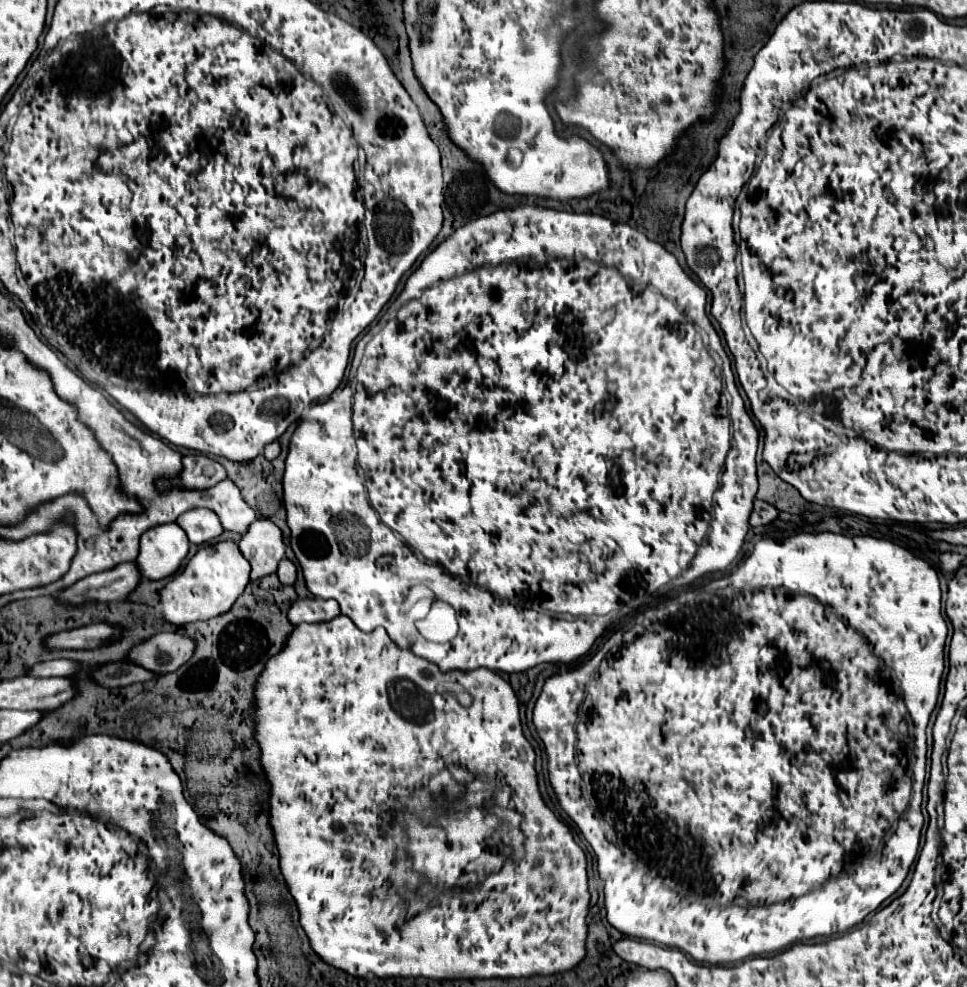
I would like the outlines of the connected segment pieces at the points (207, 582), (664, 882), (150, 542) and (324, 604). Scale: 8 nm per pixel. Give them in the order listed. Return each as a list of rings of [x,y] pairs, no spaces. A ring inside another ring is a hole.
[[[223,541],[223,543],[213,543],[207,547],[201,547],[189,559],[185,569],[163,587],[163,591],[161,591],[161,615],[167,623],[171,623],[175,627],[183,627],[183,625],[195,623],[195,621],[209,621],[221,613],[227,613],[229,607],[237,601],[237,597],[243,593],[247,583],[249,583],[249,565],[247,565],[247,559],[243,559],[243,555],[239,555],[237,543]]]
[[[799,533],[783,541],[761,539],[751,557],[739,569],[719,579],[717,587],[715,581],[711,581],[705,587],[685,591],[675,599],[639,613],[631,619],[631,625],[629,621],[623,623],[583,667],[549,677],[535,703],[533,723],[547,749],[549,779],[557,799],[597,855],[599,877],[605,885],[607,921],[629,937],[681,949],[699,963],[731,963],[745,957],[777,953],[803,939],[843,933],[873,913],[903,885],[919,853],[927,762],[926,727],[939,697],[945,639],[947,623],[941,613],[939,577],[929,563],[889,539]],[[875,657],[877,661],[883,659],[885,671],[899,679],[903,699],[883,679],[887,673],[881,673],[881,661],[875,663]],[[775,811],[787,819],[785,829],[783,825],[767,821]]]
[[[177,523],[151,527],[141,535],[141,549],[135,559],[137,571],[141,579],[165,579],[179,569],[187,551],[187,535]]]
[[[317,597],[297,599],[287,611],[287,619],[293,625],[299,625],[299,623],[321,623],[321,621],[333,619],[337,615],[339,615],[339,609],[337,609],[335,601],[317,599]]]

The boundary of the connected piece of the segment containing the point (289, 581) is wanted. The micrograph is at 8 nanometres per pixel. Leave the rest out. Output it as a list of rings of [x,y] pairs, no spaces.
[[[283,559],[283,561],[279,561],[277,577],[279,577],[279,581],[283,585],[293,585],[295,583],[295,577],[297,577],[297,567],[289,559]]]

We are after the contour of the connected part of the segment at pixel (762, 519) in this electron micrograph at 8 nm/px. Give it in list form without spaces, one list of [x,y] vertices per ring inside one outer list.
[[[755,501],[755,507],[753,507],[753,513],[751,513],[749,523],[751,523],[753,527],[769,525],[771,521],[777,519],[777,515],[779,515],[779,511],[777,511],[773,505],[769,505],[769,503],[765,503],[765,501]]]

